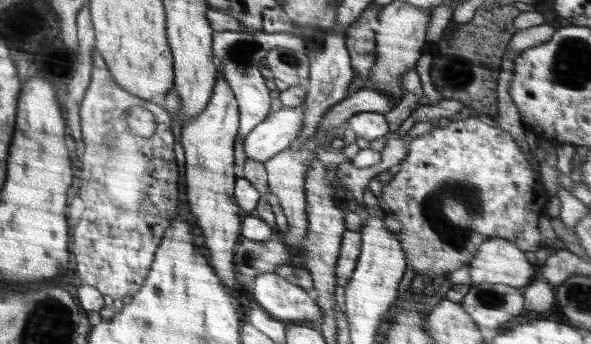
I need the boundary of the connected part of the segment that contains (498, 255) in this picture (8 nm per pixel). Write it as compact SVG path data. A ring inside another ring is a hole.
M501 238L484 241L468 265L473 284L489 282L523 289L533 279L533 273L535 273L533 264L527 260L525 251L516 242Z

